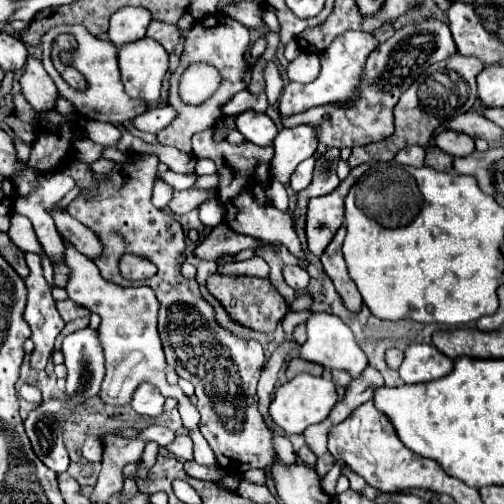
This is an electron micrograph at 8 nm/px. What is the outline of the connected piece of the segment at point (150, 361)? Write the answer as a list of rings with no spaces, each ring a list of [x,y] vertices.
[[[62,238],[62,242],[66,246],[66,250],[64,250],[66,262],[72,270],[68,286],[66,286],[68,296],[102,318],[98,334],[100,334],[100,346],[104,350],[104,360],[106,360],[106,376],[104,376],[100,392],[98,392],[100,400],[104,404],[112,404],[112,406],[130,404],[134,390],[142,382],[154,384],[164,396],[176,396],[182,422],[186,423],[184,426],[190,430],[190,438],[194,442],[194,460],[204,466],[216,466],[214,452],[210,450],[210,446],[206,444],[206,439],[199,430],[200,414],[196,406],[184,395],[180,386],[172,386],[166,380],[166,358],[164,358],[162,342],[160,342],[158,330],[156,330],[158,300],[154,298],[154,292],[148,286],[122,288],[114,282],[106,282],[100,276],[98,266],[90,258],[80,254],[68,240]]]

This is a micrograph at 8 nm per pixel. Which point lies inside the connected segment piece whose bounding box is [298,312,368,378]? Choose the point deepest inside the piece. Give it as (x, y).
(330, 343)

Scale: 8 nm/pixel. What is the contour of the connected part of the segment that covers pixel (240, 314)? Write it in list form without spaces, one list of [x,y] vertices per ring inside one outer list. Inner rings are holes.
[[[214,274],[206,280],[208,292],[224,306],[228,316],[238,322],[240,326],[270,334],[278,326],[278,322],[286,316],[288,306],[286,300],[278,294],[278,290],[272,286],[270,280],[266,278],[256,278],[256,276],[222,276]]]

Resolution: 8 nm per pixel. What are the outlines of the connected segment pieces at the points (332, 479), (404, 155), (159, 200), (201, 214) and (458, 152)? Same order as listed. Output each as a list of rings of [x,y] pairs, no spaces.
[[[337,460],[332,467],[332,470],[326,474],[326,478],[324,478],[324,480],[320,480],[320,484],[322,484],[322,490],[324,490],[326,494],[334,496],[334,486],[336,486],[336,480],[338,480],[338,476],[341,475],[341,468],[343,465],[343,461]]]
[[[406,146],[396,154],[396,162],[408,166],[424,166],[424,148],[422,146]]]
[[[156,178],[156,184],[154,184],[154,196],[152,196],[152,202],[154,206],[158,208],[166,208],[166,204],[170,202],[174,194],[174,188],[170,184],[166,184],[162,178]]]
[[[214,198],[214,200],[208,200],[208,202],[200,204],[198,206],[198,218],[208,228],[214,228],[214,226],[222,224],[224,222],[224,206],[222,206],[222,202],[218,198]]]
[[[440,132],[436,136],[436,144],[440,146],[440,150],[446,150],[452,156],[468,156],[474,152],[474,140],[462,132]]]

